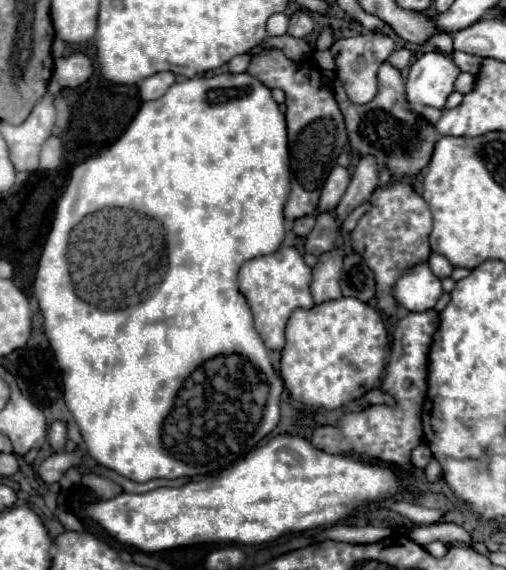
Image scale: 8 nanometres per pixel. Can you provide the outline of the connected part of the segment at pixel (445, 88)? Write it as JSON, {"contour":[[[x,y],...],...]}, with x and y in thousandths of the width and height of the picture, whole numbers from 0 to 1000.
{"contour":[[[872,91],[836,95],[804,133],[800,165],[808,182],[875,189],[883,168],[895,161],[895,144],[911,130],[899,109]]]}

